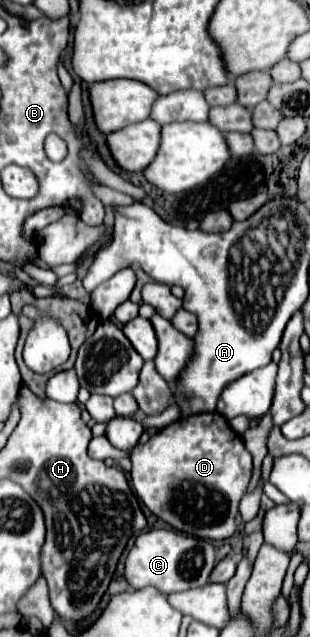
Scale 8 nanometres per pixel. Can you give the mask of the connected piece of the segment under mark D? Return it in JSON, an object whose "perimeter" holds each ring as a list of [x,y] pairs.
{"perimeter":[[[208,412],[180,418],[164,430],[160,430],[146,444],[132,448],[130,460],[134,490],[154,516],[162,518],[180,532],[204,540],[224,540],[236,532],[238,502],[244,496],[252,476],[252,456],[246,450],[242,438],[238,438],[238,434],[232,432],[224,416],[220,416],[218,412]]]}

